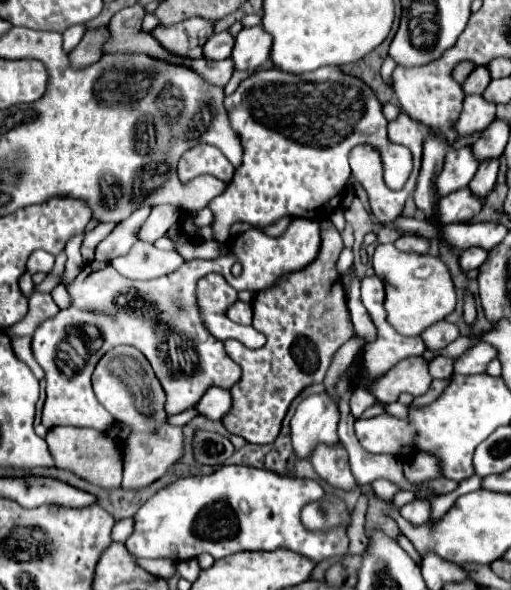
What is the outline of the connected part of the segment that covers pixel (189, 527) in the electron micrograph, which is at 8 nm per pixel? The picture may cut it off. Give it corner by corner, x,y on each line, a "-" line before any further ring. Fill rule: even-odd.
225,465
211,475
185,477
155,493
135,513
135,529
125,545
135,557
171,559
175,563
193,559
201,553
223,559
239,551
273,551
277,547
291,547
291,551
303,553
315,561
345,555
349,547
345,527
313,533
301,523
301,509
321,497
325,497
325,493
315,481
295,481
295,477
279,477
277,473
255,467
-
201,511
203,517
209,517
211,533
221,533
217,537
219,541
207,541
193,533
193,525

